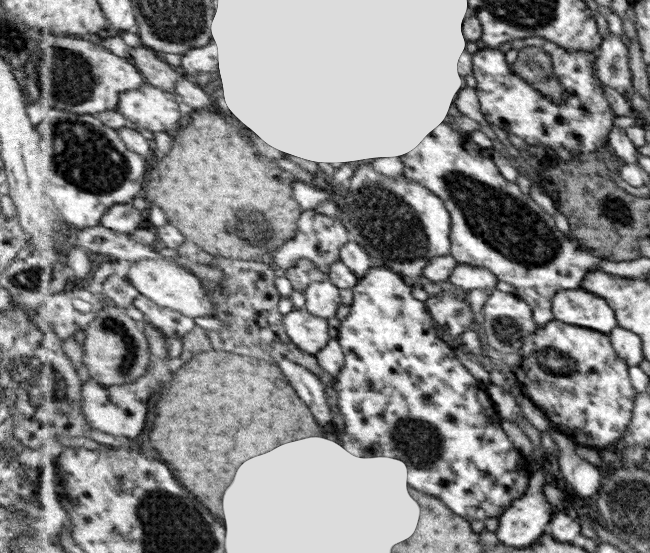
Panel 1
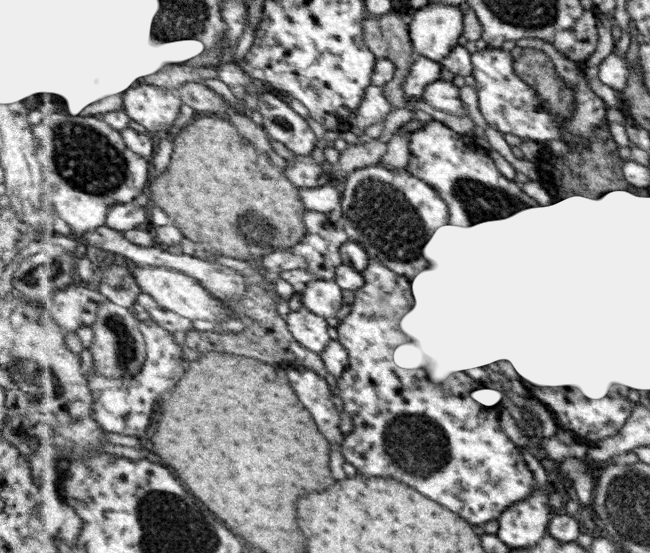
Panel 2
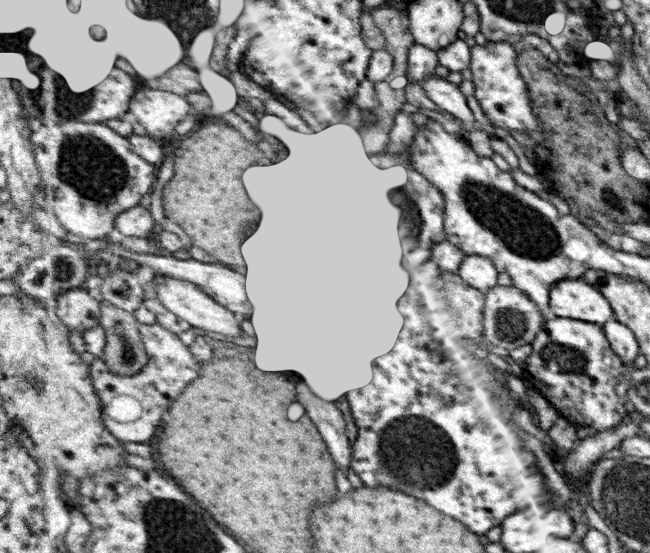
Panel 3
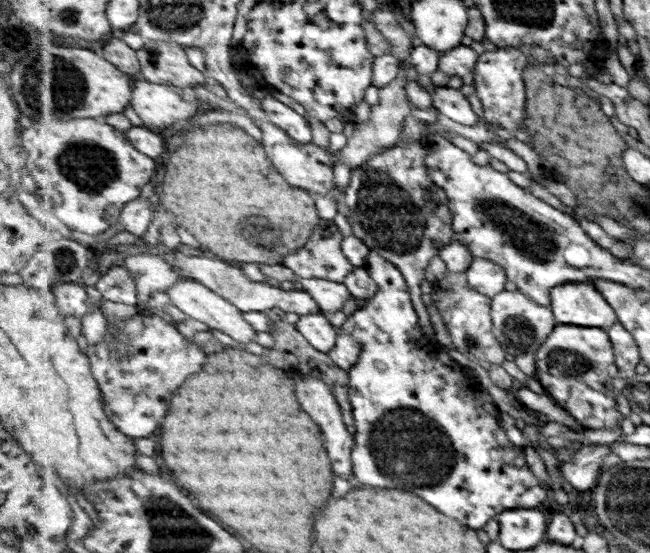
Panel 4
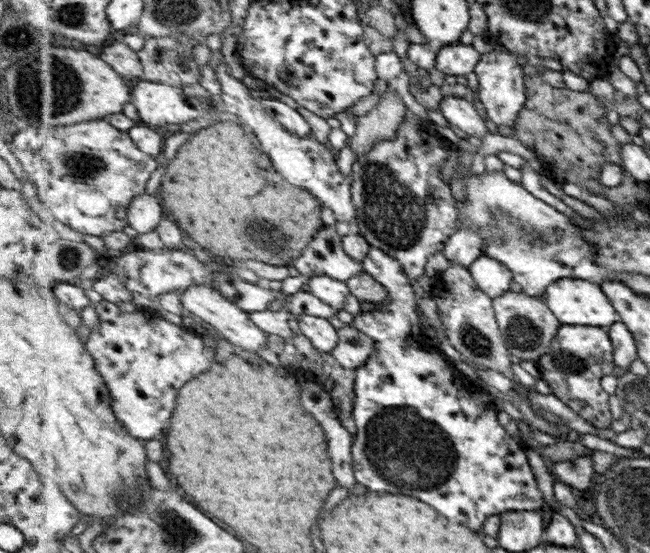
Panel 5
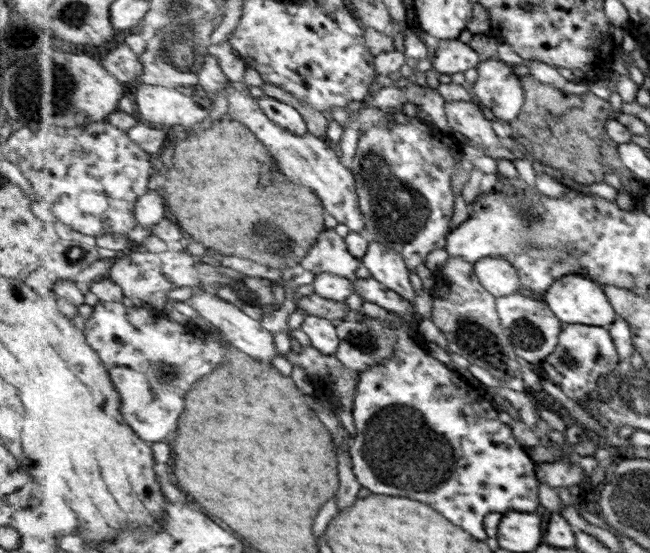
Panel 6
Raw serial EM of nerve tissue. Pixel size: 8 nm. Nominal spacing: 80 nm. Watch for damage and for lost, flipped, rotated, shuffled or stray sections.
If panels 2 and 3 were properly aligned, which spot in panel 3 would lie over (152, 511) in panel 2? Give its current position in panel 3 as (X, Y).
(155, 517)

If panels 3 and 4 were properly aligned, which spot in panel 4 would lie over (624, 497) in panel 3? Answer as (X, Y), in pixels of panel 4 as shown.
(627, 503)

